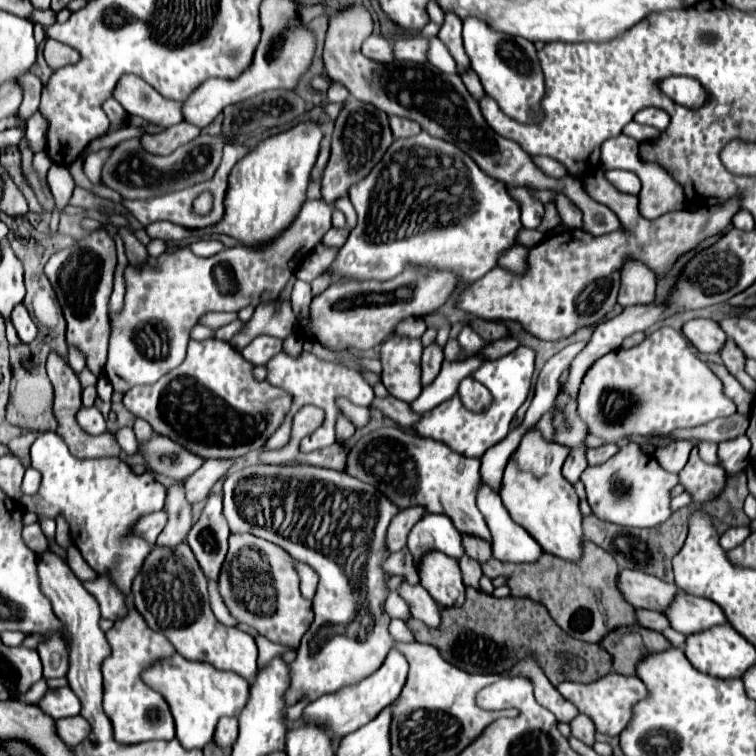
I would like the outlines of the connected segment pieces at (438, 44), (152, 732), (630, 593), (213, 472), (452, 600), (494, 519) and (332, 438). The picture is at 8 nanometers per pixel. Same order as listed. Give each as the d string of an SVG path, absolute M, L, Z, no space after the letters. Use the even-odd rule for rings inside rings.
M432 36L428 40L428 54L426 56L428 56L428 62L434 64L436 68L442 68L442 72L456 72L456 62L438 36Z
M132 600L126 602L128 612L122 620L106 632L112 646L110 658L102 662L104 674L104 712L114 726L114 738L124 744L140 744L148 740L172 740L174 738L174 718L170 714L168 702L162 694L154 692L142 682L142 672L154 666L158 660L174 656L174 646L162 634L152 630L140 612L134 608Z
M622 570L618 588L622 588L622 594L630 600L630 604L634 604L634 608L658 612L666 612L678 594L676 584L668 584L638 570Z
M206 460L206 462L184 482L186 500L188 500L190 504L202 502L202 500L208 496L208 492L212 490L212 486L216 484L216 480L220 480L230 466L232 466L230 460Z
M434 552L434 556L426 556L420 582L444 608L462 606L466 602L466 586L462 582L460 566L454 564L450 556L438 556L438 552Z
M490 486L482 488L482 492L478 494L478 508L486 516L486 524L494 536L492 550L496 560L516 564L518 562L534 564L540 560L542 548L522 526L518 526L512 520L500 496L490 492Z
M284 350L278 352L274 358L268 360L266 364L266 370L268 370L268 376L266 380L272 384L272 386L278 386L282 390L286 390L290 396L292 396L292 408L290 412L286 414L282 426L270 436L270 440L266 442L266 448L268 450L276 450L276 448L282 448L288 440L290 440L290 426L292 426L292 418L294 414L306 406L306 404L314 404L318 408L322 408L326 412L326 420L324 424L310 436L302 438L300 442L300 452L306 454L306 452L312 452L312 450L318 450L318 448L326 448L330 444L336 442L336 420L338 416L342 414L340 406L336 404L338 398L348 398L352 404L356 406L370 406L372 400L374 400L374 390L372 386L364 380L362 372L356 372L356 370L348 370L346 366L342 364L336 364L336 362L326 362L326 360L320 360L316 354L312 352L300 352L298 356L292 356L292 354L286 354Z

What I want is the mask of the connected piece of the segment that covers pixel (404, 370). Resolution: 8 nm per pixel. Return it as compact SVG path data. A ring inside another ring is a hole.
M392 336L382 344L380 360L384 366L382 382L388 392L398 398L412 402L420 396L420 340L410 340L404 336Z

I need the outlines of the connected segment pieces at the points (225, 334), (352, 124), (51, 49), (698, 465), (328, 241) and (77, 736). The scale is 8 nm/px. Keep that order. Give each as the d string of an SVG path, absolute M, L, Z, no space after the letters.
M234 320L232 324L226 324L226 326L218 328L218 330L214 330L214 338L218 338L218 340L230 340L242 326L244 324L240 320Z
M348 98L336 118L336 128L332 134L332 154L322 178L322 198L332 204L334 200L338 200L338 196L346 196L350 184L366 176L366 172L370 172L370 168L378 164L382 152L386 152L392 140L394 138L388 126L388 116L382 110L356 98Z
M46 40L46 46L44 46L44 58L46 62L58 70L62 66L68 66L68 64L76 64L80 60L80 54L70 48L70 46L64 46L62 42L56 42L56 40Z
M698 448L692 450L686 468L678 476L680 476L680 484L684 484L688 492L692 492L694 502L706 502L718 496L726 482L726 472L720 466L706 464L698 456Z
M330 228L324 236L322 236L322 244L324 246L334 246L334 248L340 248L344 242L346 242L346 236L348 236L350 228Z
M72 716L70 720L56 720L56 730L58 730L58 736L68 746L78 746L82 740L86 740L90 736L92 726L86 718Z

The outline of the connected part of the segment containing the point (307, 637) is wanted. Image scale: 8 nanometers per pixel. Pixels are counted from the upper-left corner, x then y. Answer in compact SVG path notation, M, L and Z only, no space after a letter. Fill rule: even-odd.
M258 464L258 466L246 466L242 470L236 470L236 472L228 474L224 478L224 508L226 508L226 520L228 520L230 532L234 532L234 534L254 534L258 538L274 542L280 548L284 548L292 558L298 558L298 560L306 562L320 576L318 592L314 596L314 614L316 614L316 618L314 618L312 626L308 628L308 632L304 634L304 638L300 642L296 660L290 664L290 670L292 670L290 672L292 674L290 686L292 688L286 694L286 704L290 706L294 700L298 700L302 696L314 696L314 700L316 700L322 694L336 692L338 688L344 688L346 684L356 684L356 680L362 680L370 672L376 672L382 666L382 660L386 658L386 652L390 650L390 644L394 644L394 640L392 640L392 636L388 632L390 616L384 612L384 602L386 602L388 592L390 592L388 590L390 574L382 568L382 564L390 558L390 550L386 546L386 530L388 530L390 520L400 512L400 508L388 496L384 496L382 492L374 490L374 486L366 486L362 480L358 480L358 478L354 478L354 476L350 476L346 472L330 470L330 468L318 468L318 466L308 466L308 464L302 464L302 466L268 466L268 464Z

